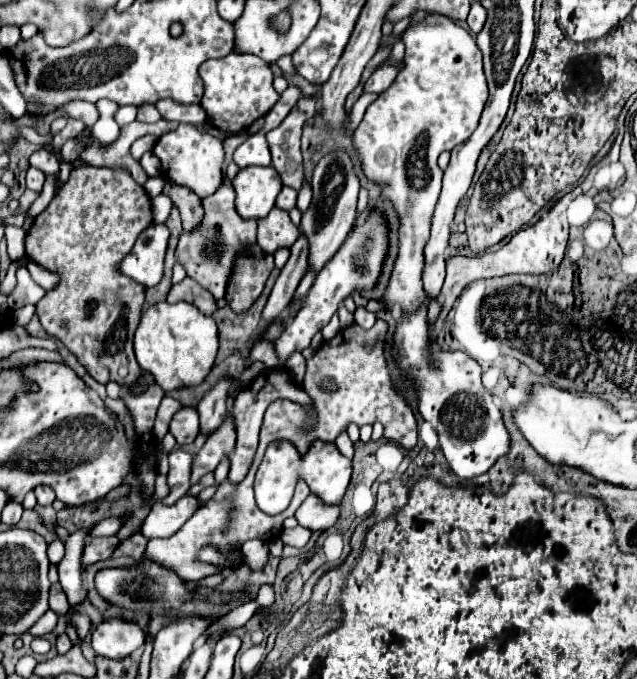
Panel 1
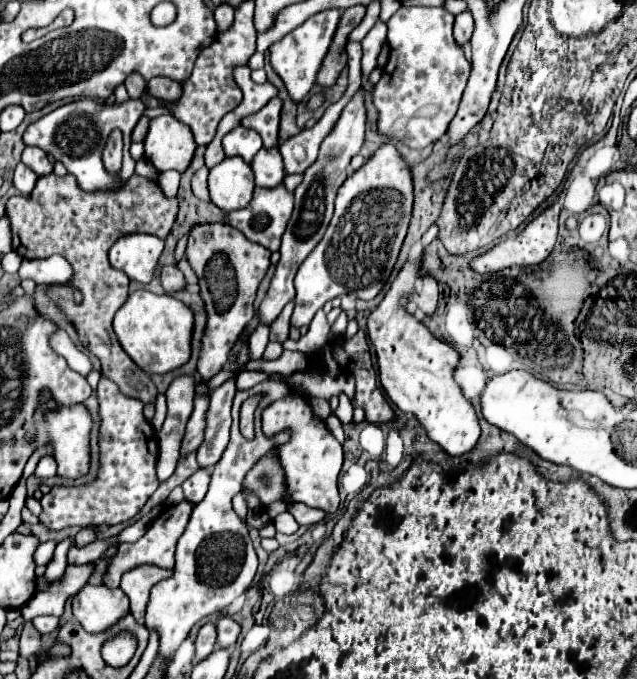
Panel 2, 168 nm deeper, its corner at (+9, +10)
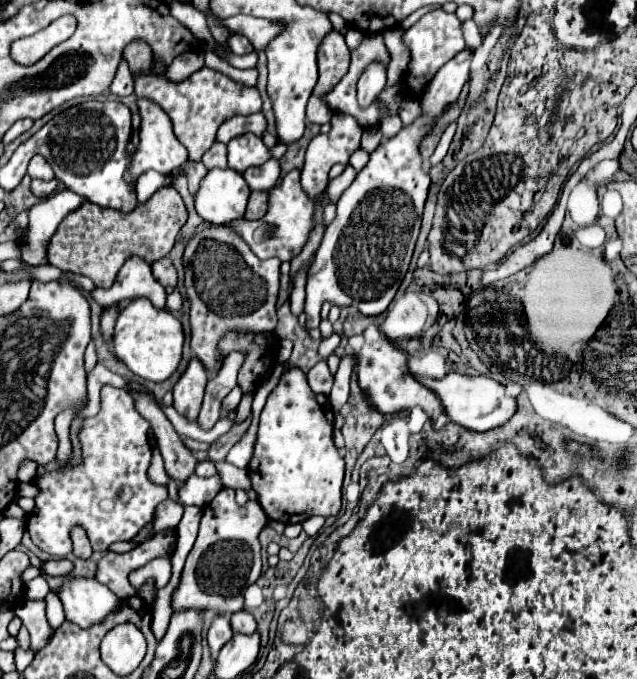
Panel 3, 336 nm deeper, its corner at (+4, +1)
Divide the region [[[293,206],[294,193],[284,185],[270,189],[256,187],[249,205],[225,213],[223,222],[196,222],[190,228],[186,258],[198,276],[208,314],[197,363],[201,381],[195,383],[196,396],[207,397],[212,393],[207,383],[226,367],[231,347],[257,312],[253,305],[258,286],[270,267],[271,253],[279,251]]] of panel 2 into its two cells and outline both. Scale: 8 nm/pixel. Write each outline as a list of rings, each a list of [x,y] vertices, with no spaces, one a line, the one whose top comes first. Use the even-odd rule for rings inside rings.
[[[284,185],[275,188],[256,187],[253,199],[249,205],[241,210],[234,210],[224,214],[224,223],[228,223],[238,231],[241,231],[248,240],[265,246],[272,252],[279,251],[282,236],[286,230],[290,215],[293,212],[294,193],[284,188]]]
[[[196,222],[187,239],[186,258],[199,279],[200,295],[208,314],[202,337],[202,350],[197,363],[201,381],[195,383],[195,394],[207,397],[212,393],[207,383],[228,364],[231,347],[257,310],[253,307],[258,286],[270,267],[271,251],[248,240],[241,231],[224,222]]]

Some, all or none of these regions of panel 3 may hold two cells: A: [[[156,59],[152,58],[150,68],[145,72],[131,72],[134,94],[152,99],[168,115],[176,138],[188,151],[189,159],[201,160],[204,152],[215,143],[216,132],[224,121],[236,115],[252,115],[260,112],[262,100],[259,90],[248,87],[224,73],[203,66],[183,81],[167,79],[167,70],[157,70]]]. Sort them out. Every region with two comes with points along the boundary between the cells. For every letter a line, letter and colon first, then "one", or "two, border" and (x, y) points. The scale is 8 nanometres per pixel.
A: one

